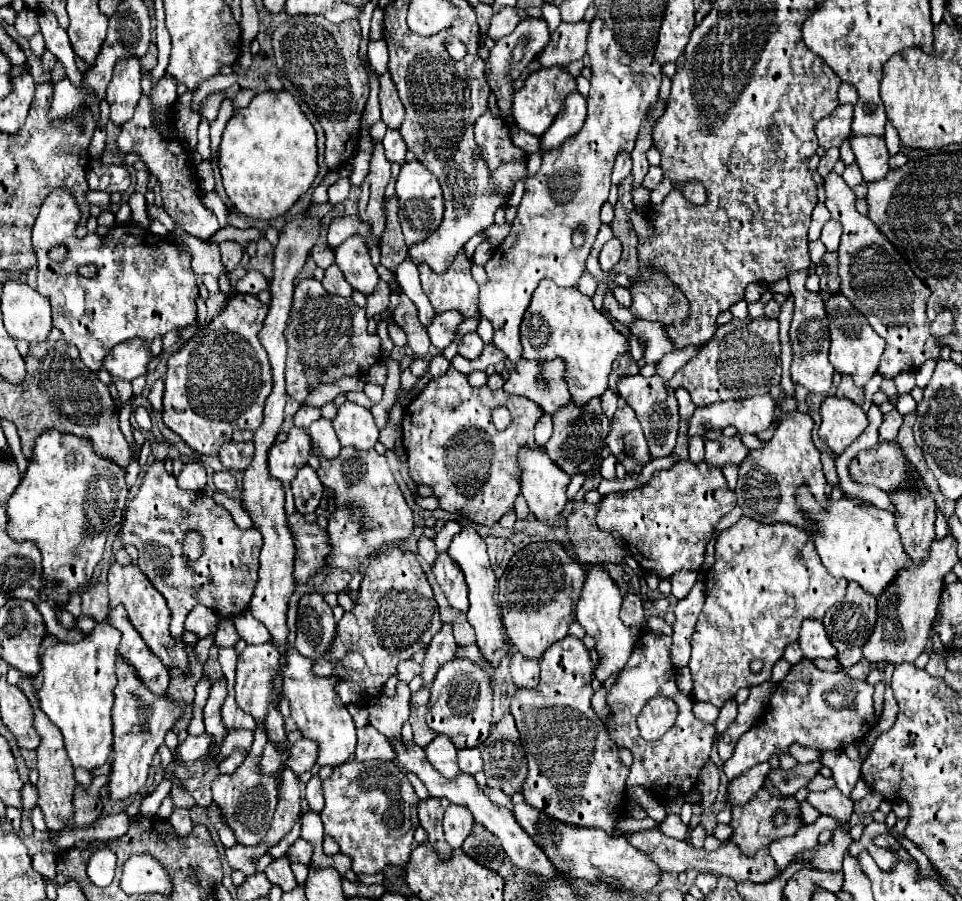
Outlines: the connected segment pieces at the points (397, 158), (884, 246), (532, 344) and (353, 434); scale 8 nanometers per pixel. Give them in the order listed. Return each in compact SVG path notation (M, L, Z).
M388 130L384 140L382 140L382 146L384 146L384 152L386 152L386 158L390 162L396 162L396 164L404 164L404 156L406 156L406 144L402 140L402 134L398 130Z
M830 172L824 178L826 186L826 208L832 218L844 226L838 260L842 294L852 302L852 306L866 316L874 332L886 340L886 350L880 360L880 376L896 378L900 372L916 370L926 360L940 358L940 342L934 338L930 322L926 318L926 302L930 298L930 288L910 270L906 260L896 252L886 236L870 222L868 216L856 212L856 196L846 186L842 176Z
M548 278L541 280L534 290L532 302L530 302L530 306L524 314L522 326L520 326L520 338L522 338L522 348L524 348L522 356L526 360L536 360L536 362L546 362L546 360L556 360L556 358L564 360L564 364L568 366L564 372L564 378L566 378L568 390L572 394L572 402L578 408L586 406L586 402L590 402L590 398L602 396L602 392L608 388L608 376L610 376L612 362L620 354L630 352L630 344L628 344L626 336L622 336L612 326L612 322L594 308L594 304L588 296L584 296L578 288L558 288Z
M346 402L338 408L338 416L332 420L336 434L342 446L352 446L358 450L370 450L378 442L380 430L372 418L372 412L354 404Z

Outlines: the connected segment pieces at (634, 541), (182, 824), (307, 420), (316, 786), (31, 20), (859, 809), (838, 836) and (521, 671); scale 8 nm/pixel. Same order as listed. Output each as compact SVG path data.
M680 460L670 470L654 472L652 480L648 484L644 484L642 488L636 488L630 492L606 494L600 502L596 524L600 526L602 532L620 534L624 538L624 542L628 544L630 556L640 564L642 570L646 570L646 572L650 570L650 572L658 574L662 580L668 580L672 574L676 574L680 570L698 572L702 568L706 544L712 538L714 526L734 506L736 506L734 492L726 486L726 478L720 468L714 468L708 462L694 464L690 460Z
M184 810L184 814L172 814L170 824L174 826L174 830L178 830L180 836L188 836L190 828L192 828L192 820L190 820L188 810Z
M300 406L300 410L298 410L296 416L294 416L294 424L296 424L296 426L302 426L304 430L308 430L308 426L310 426L314 420L318 420L318 418L322 418L320 408Z
M312 776L312 780L306 784L306 802L312 812L320 812L324 806L324 794L322 794L322 780L318 776Z
M24 8L24 10L18 14L14 26L16 26L16 30L18 30L24 38L32 38L32 36L40 30L40 26L38 26L38 14L36 14L34 10Z
M868 792L862 800L854 802L854 812L856 812L856 814L872 814L872 812L878 810L880 802L882 802L882 796L880 796L880 794Z
M844 828L834 830L834 840L830 844L818 844L812 850L804 850L796 856L798 862L806 860L814 870L822 872L838 872L842 868L842 858L846 852L846 846L850 846L852 838L850 832Z
M512 652L510 672L512 672L514 684L520 688L534 688L540 682L538 660L528 660L520 652Z

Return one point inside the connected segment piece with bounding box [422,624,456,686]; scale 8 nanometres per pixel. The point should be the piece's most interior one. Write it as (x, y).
(442, 650)

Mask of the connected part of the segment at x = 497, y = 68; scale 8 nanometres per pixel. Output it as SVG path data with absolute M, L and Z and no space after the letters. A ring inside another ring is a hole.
M528 18L522 20L518 24L518 28L504 38L498 38L494 48L490 50L490 56L486 58L486 82L488 88L496 94L496 102L498 102L498 110L500 110L500 118L506 122L512 122L512 100L514 100L514 80L518 80L526 68L530 66L530 62L536 58L536 54L548 44L550 34L548 34L548 26L546 20L538 20L538 18Z

